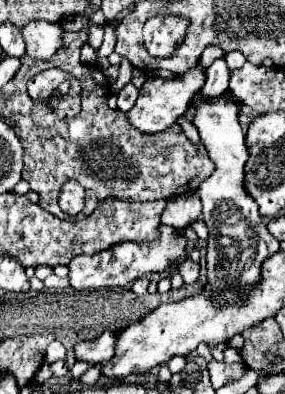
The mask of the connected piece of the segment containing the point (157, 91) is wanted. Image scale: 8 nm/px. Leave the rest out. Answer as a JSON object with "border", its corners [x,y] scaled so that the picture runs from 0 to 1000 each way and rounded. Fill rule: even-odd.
{"border":[[[705,168],[670,173],[670,183],[649,183],[621,203],[572,203],[572,198],[516,203],[488,228],[488,249],[481,249],[474,269],[446,284],[460,320],[481,325],[488,335],[509,335],[509,340],[579,335],[586,325],[600,325],[621,310],[621,299],[635,289],[656,284],[663,259],[698,234],[698,223],[712,218],[712,203],[719,203],[719,183]]]}

